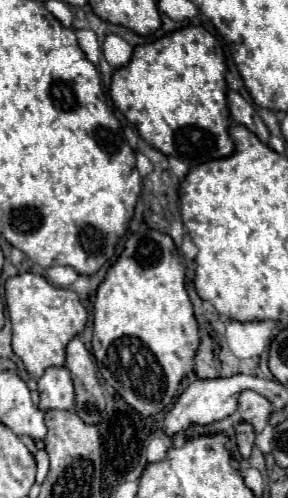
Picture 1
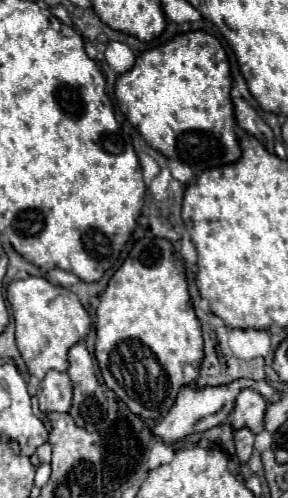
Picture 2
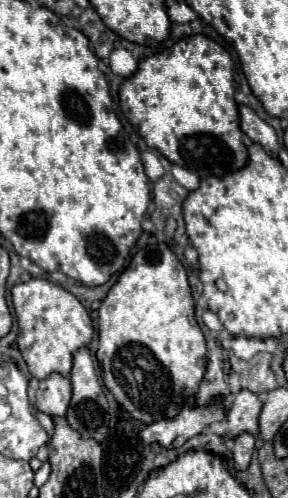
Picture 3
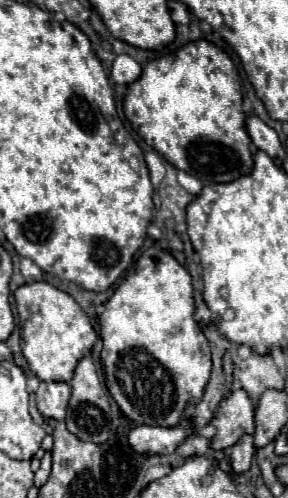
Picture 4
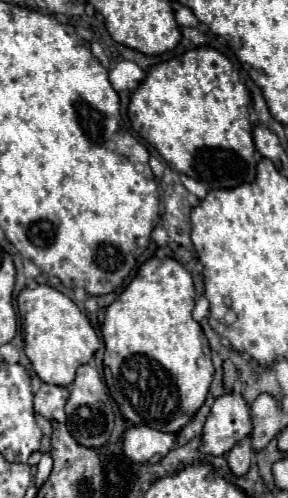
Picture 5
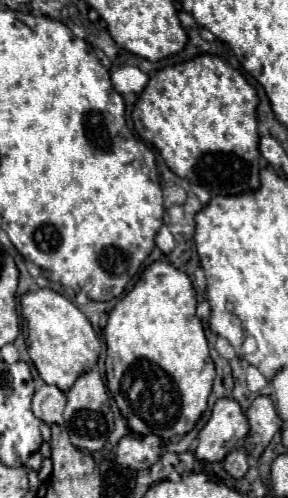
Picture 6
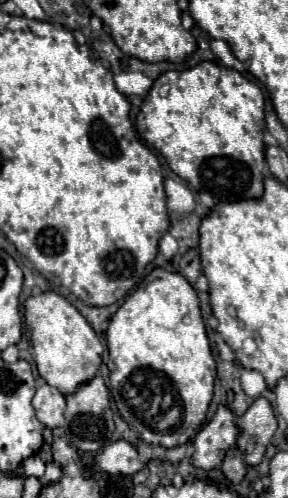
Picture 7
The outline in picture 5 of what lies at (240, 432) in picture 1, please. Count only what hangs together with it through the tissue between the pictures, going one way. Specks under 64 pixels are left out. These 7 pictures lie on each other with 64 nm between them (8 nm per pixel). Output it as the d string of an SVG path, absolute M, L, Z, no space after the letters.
M250 438L240 440L240 442L226 454L228 466L230 466L232 474L236 474L236 476L244 476L244 474L248 472L248 468L250 468L250 458L252 458Z

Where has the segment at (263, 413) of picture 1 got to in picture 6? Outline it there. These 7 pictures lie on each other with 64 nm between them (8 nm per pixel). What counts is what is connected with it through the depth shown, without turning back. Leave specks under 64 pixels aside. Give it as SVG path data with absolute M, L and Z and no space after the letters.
M220 398L214 404L210 420L198 432L198 448L194 456L202 462L222 462L224 456L246 438L246 434L248 418L240 404L230 398Z

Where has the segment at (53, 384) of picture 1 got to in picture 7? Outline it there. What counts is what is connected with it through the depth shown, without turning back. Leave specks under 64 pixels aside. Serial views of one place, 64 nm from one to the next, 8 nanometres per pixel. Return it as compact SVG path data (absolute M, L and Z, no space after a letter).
M48 384L40 386L36 390L32 406L34 406L36 418L40 420L42 426L46 426L46 428L52 430L52 428L58 428L58 426L64 424L66 400L64 400L64 396L56 388L52 388Z

